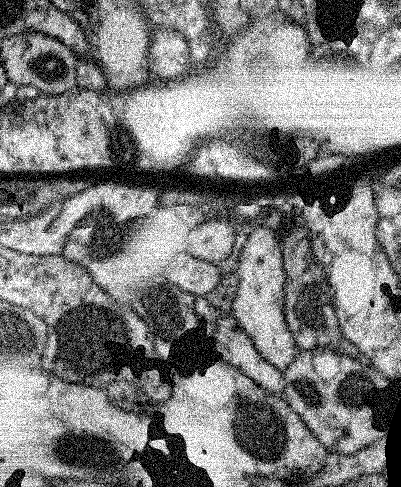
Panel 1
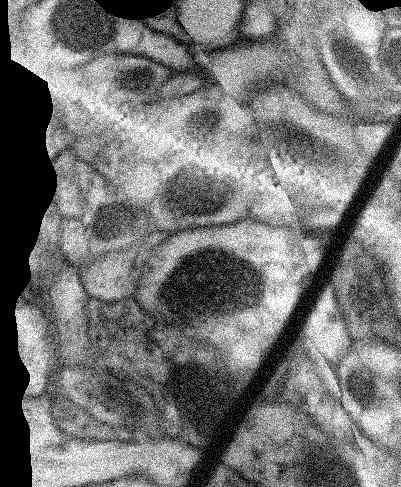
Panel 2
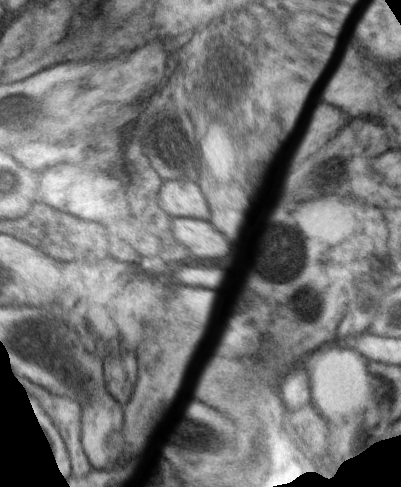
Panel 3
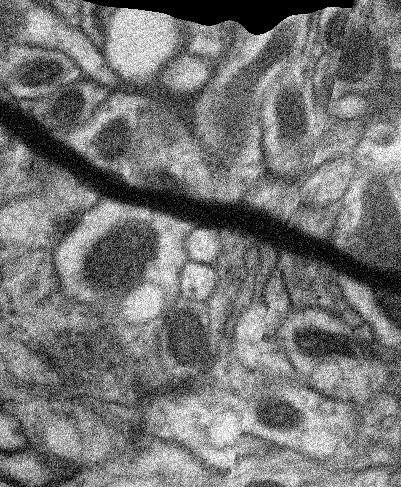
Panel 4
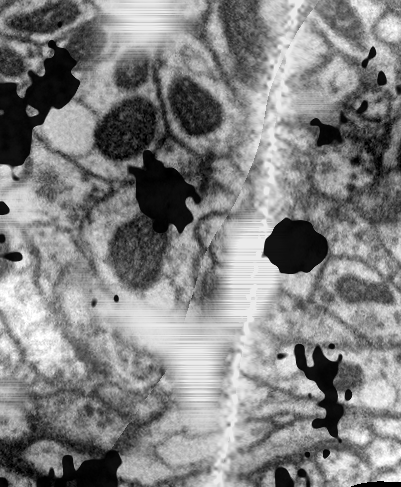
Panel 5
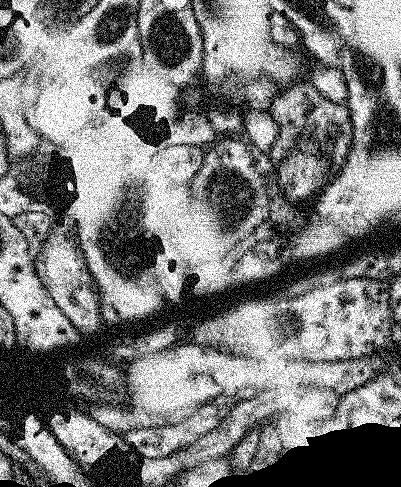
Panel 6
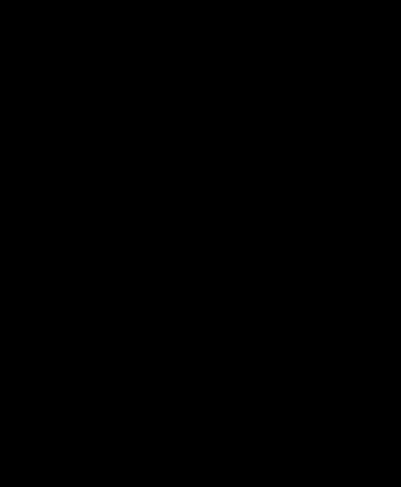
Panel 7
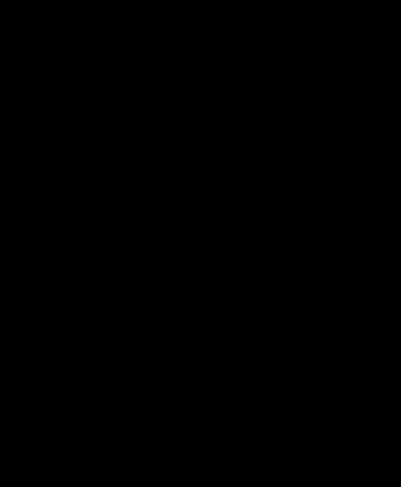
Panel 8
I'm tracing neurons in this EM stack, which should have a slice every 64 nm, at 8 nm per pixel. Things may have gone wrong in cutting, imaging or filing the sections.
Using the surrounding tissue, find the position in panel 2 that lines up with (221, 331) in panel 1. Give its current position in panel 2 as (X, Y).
(294, 358)

